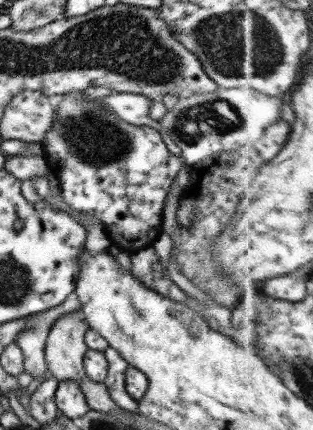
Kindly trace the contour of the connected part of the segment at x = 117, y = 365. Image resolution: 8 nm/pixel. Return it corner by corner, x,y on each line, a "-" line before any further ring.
107,346
102,354
107,362
106,378
101,382
105,384
110,399
120,408
132,412
138,401
131,399
124,388
124,371
128,363
112,347

